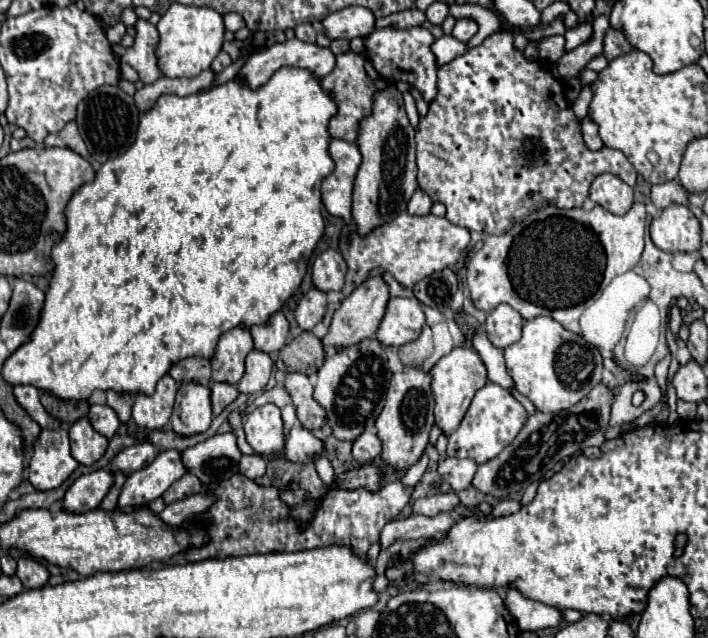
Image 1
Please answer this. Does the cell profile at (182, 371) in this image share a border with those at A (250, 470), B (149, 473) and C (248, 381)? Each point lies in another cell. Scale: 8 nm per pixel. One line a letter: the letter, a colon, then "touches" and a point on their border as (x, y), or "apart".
A: apart
B: apart
C: apart

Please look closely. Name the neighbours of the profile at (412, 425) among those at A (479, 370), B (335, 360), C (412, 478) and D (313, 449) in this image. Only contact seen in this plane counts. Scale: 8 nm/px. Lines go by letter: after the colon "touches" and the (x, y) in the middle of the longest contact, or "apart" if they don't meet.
A: touches (433, 398)
B: touches (384, 400)
C: touches (417, 461)
D: apart

